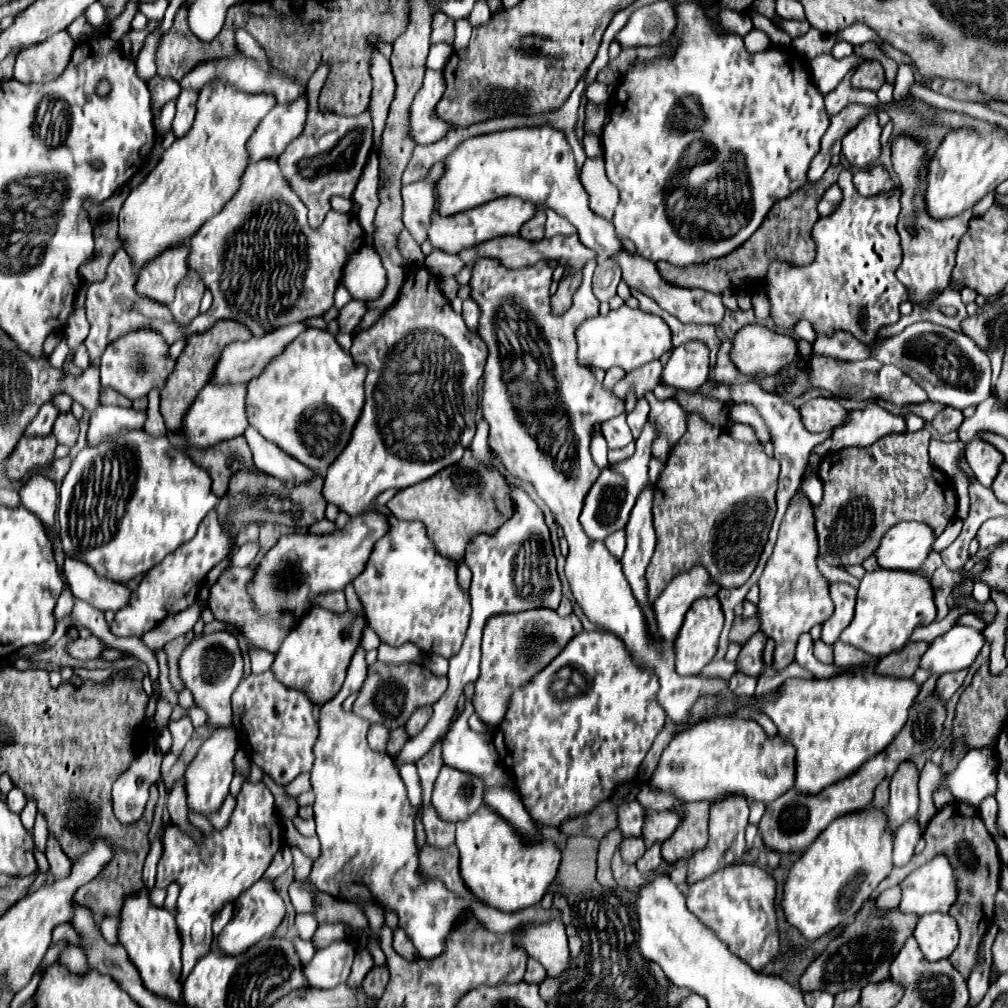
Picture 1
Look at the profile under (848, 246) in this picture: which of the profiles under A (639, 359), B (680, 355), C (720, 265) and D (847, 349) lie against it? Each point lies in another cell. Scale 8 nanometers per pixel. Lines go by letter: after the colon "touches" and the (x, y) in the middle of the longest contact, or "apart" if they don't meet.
A: apart
B: apart
C: touches (792, 264)
D: touches (843, 330)

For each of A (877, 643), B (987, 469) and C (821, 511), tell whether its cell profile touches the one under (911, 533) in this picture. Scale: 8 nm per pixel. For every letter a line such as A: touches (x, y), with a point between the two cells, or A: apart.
A: touches (898, 569)
B: apart
C: touches (906, 521)

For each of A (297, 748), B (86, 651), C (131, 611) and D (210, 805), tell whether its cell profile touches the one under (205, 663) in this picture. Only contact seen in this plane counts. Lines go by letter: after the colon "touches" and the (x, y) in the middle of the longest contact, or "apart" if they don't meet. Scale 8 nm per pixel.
A: touches (231, 703)
B: apart
C: apart
D: touches (221, 728)

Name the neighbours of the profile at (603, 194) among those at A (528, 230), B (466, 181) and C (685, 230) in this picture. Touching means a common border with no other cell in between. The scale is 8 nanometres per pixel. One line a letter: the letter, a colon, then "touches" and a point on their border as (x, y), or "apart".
A: apart
B: touches (588, 199)
C: touches (613, 184)

